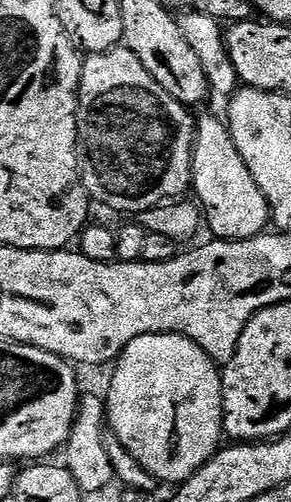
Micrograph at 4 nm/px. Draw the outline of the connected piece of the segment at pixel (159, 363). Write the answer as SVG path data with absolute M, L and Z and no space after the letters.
M142 335L129 341L129 345L114 364L113 370L115 370L115 376L111 379L111 388L107 393L105 392L106 422L110 430L119 439L120 445L124 446L160 484L181 485L189 477L193 477L197 469L204 467L214 457L221 447L219 438L224 438L225 435L223 430L223 376L220 364L214 363L205 353L205 349L201 349L201 345L197 345L192 339L186 339L184 335Z

